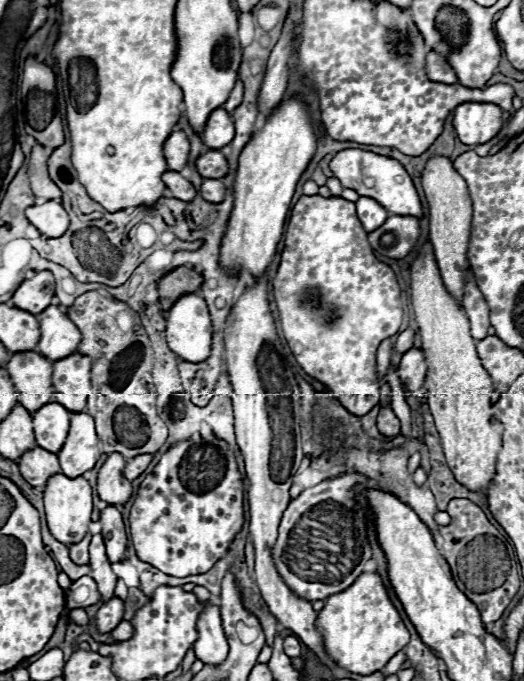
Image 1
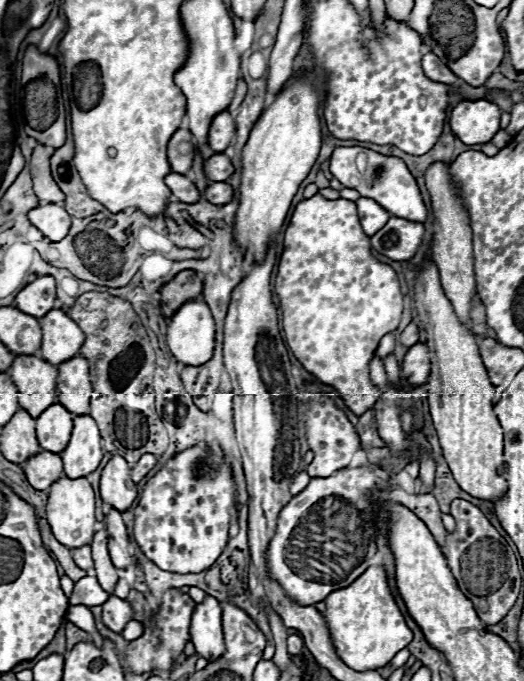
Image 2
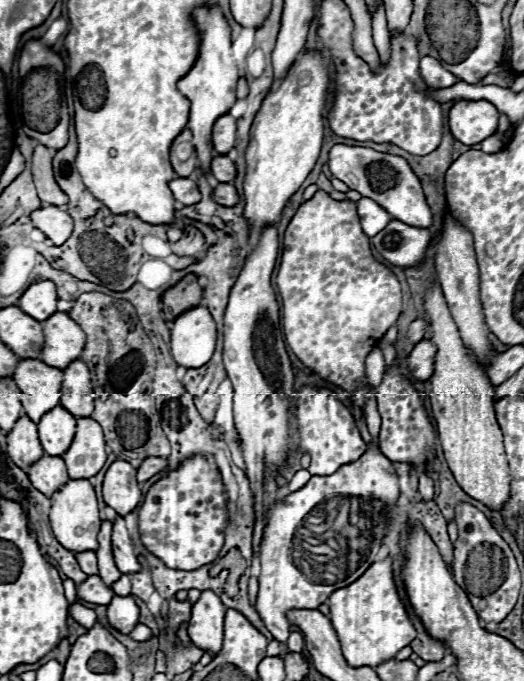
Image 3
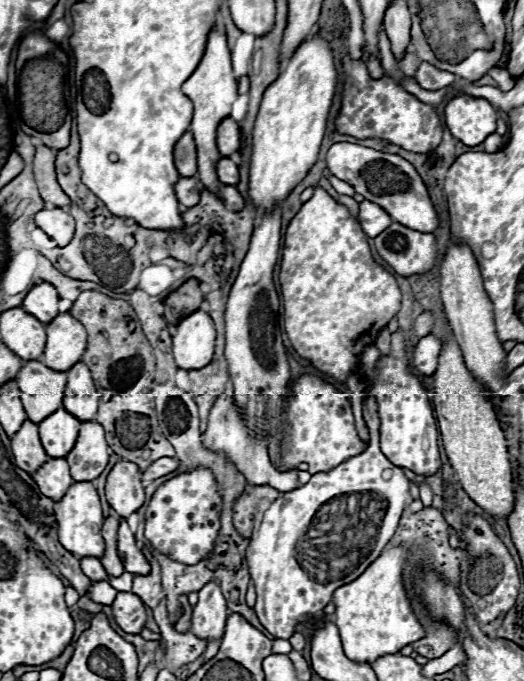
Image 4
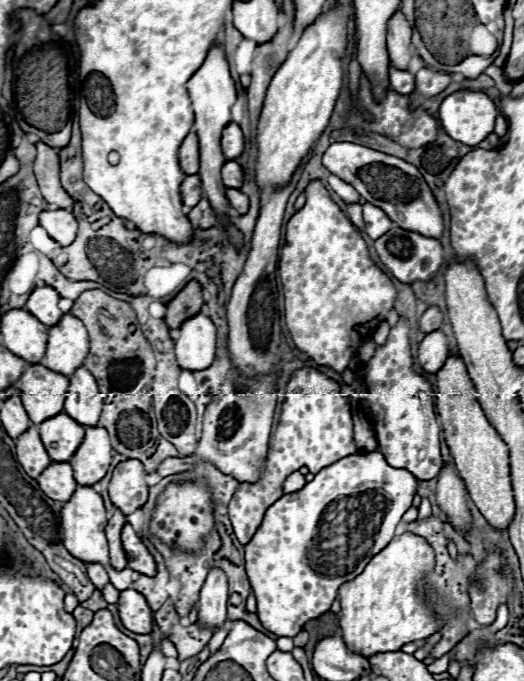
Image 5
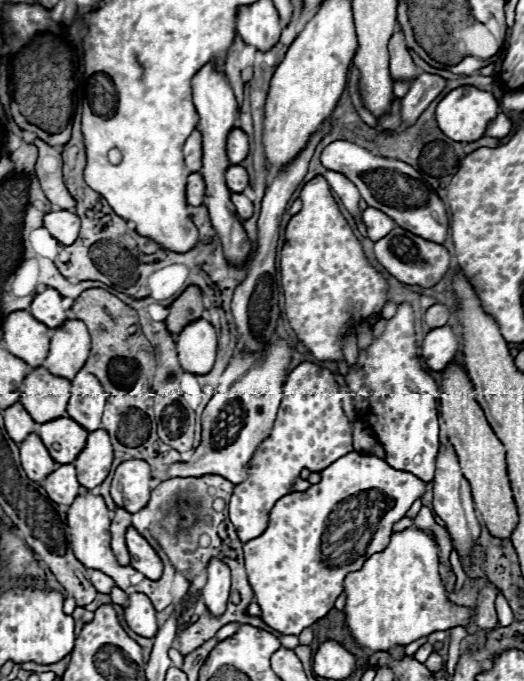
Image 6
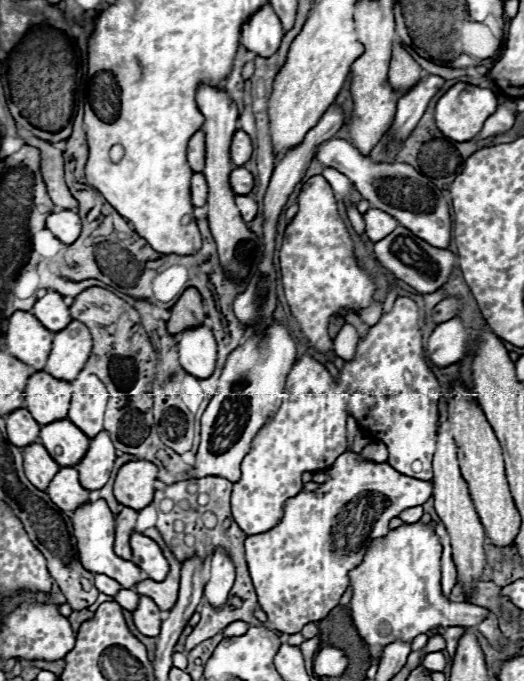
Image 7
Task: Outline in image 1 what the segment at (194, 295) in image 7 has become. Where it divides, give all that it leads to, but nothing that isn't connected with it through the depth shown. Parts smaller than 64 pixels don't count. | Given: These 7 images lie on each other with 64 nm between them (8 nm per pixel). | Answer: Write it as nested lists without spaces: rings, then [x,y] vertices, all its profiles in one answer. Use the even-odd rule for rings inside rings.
[[[176,268],[168,276],[164,276],[158,282],[158,292],[160,292],[160,308],[170,310],[174,302],[184,296],[192,294],[202,286],[202,276],[196,270],[190,268]]]

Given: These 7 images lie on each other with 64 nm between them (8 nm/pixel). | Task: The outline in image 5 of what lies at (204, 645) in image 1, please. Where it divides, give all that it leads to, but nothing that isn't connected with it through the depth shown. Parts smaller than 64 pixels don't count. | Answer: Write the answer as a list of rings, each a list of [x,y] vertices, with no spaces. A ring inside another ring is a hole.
[[[210,568],[208,578],[200,590],[200,612],[198,624],[224,628],[226,624],[226,602],[228,602],[228,578],[220,568]]]

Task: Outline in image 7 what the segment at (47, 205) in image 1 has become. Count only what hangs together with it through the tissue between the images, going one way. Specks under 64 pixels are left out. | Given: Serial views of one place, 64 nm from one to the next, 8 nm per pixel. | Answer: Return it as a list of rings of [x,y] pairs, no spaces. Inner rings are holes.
[[[52,212],[46,220],[46,228],[64,244],[72,244],[82,230],[80,216],[76,212]]]

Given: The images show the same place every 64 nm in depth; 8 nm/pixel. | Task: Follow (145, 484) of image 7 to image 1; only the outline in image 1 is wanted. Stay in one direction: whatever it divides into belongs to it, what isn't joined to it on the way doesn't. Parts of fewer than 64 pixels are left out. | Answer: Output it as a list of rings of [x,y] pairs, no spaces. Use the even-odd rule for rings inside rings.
[[[112,452],[98,472],[98,496],[112,506],[126,504],[132,496],[132,482],[124,476],[124,466],[126,460]]]

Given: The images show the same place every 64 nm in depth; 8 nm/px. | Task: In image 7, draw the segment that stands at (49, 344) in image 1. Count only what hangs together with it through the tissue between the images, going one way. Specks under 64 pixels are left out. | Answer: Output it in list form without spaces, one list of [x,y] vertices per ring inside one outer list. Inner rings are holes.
[[[72,320],[62,332],[56,332],[52,352],[44,370],[58,380],[76,380],[92,352],[92,338],[84,324]]]

